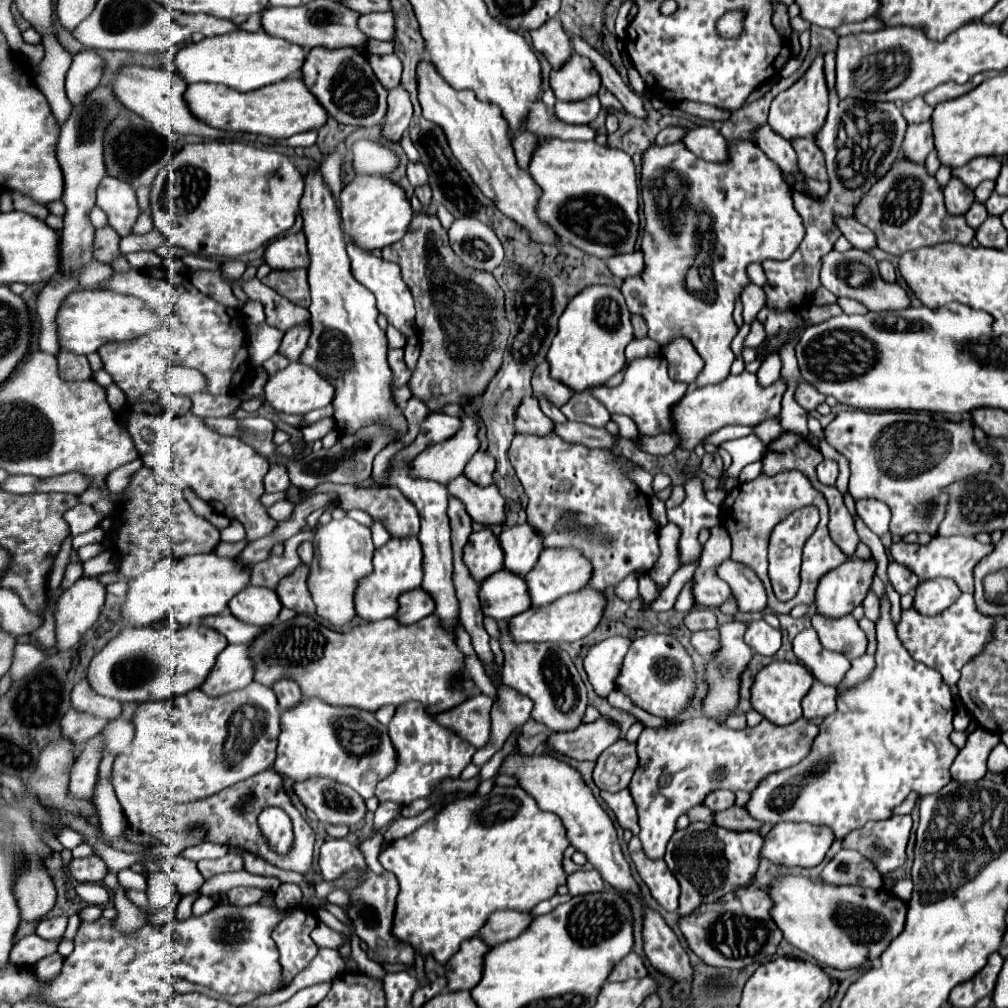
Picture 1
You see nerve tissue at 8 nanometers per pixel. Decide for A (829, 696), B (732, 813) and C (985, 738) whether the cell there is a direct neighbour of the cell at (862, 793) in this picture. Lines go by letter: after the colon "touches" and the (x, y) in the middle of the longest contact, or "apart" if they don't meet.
A: touches (831, 713)
B: touches (751, 815)
C: touches (951, 764)

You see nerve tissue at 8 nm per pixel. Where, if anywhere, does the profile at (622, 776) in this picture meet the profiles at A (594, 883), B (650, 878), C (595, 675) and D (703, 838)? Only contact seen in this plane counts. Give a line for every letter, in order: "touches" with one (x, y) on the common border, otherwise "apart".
A: apart
B: apart
C: apart
D: apart

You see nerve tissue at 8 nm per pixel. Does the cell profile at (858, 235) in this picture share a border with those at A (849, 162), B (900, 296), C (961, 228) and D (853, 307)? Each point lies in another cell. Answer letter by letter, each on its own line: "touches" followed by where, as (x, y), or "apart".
A: touches (835, 222)
B: touches (859, 248)
C: touches (867, 227)
D: apart

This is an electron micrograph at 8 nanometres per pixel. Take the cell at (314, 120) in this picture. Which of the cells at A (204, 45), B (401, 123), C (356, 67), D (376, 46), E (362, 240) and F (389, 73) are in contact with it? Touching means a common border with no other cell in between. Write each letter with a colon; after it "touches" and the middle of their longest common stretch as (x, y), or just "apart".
A: touches (254, 89)
B: apart
C: touches (314, 94)
D: apart
E: apart
F: apart

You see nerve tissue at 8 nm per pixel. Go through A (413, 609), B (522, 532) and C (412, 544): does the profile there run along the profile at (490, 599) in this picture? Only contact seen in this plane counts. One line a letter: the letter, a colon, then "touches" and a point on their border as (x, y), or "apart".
A: apart
B: touches (513, 572)
C: apart

